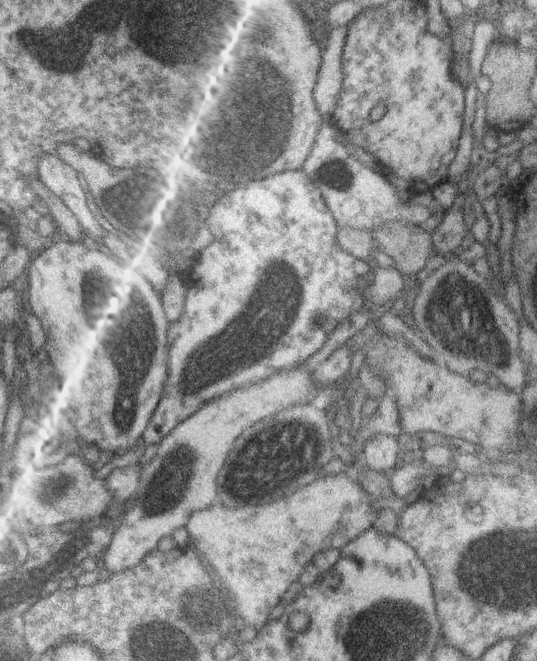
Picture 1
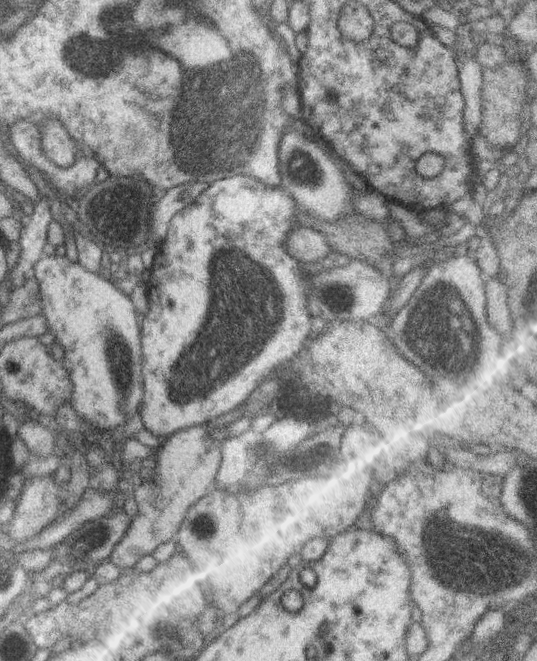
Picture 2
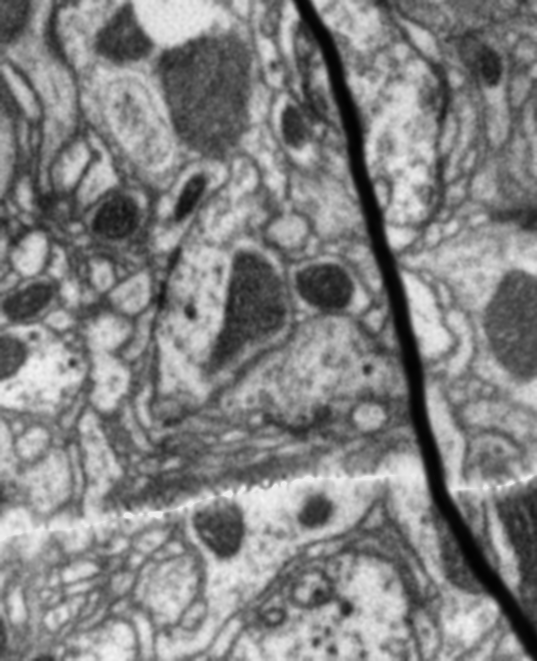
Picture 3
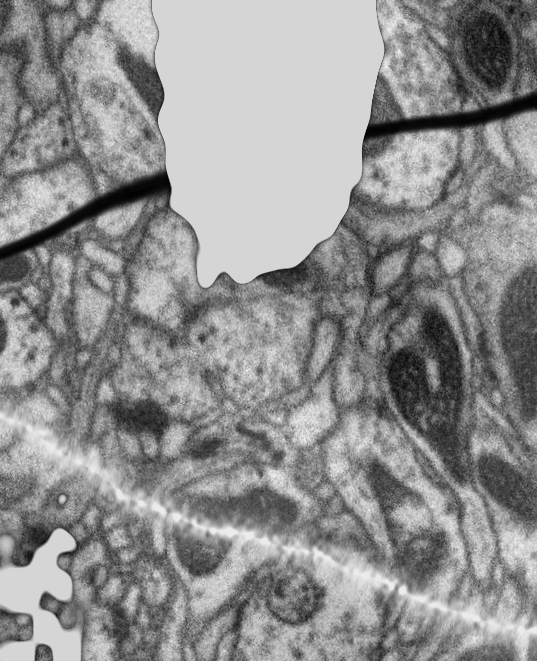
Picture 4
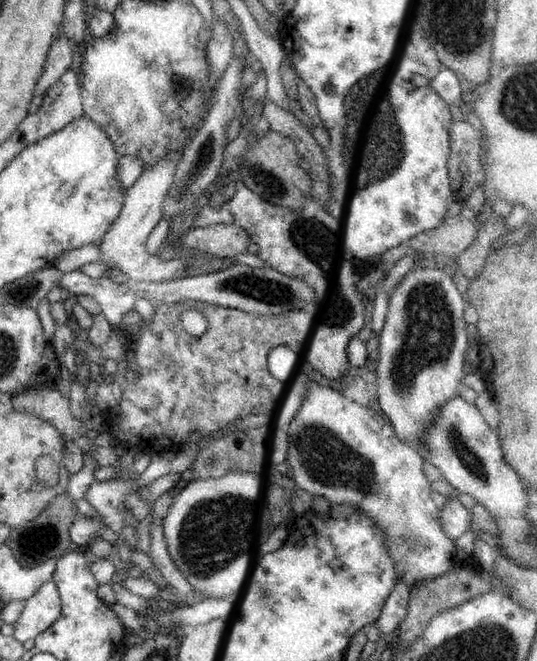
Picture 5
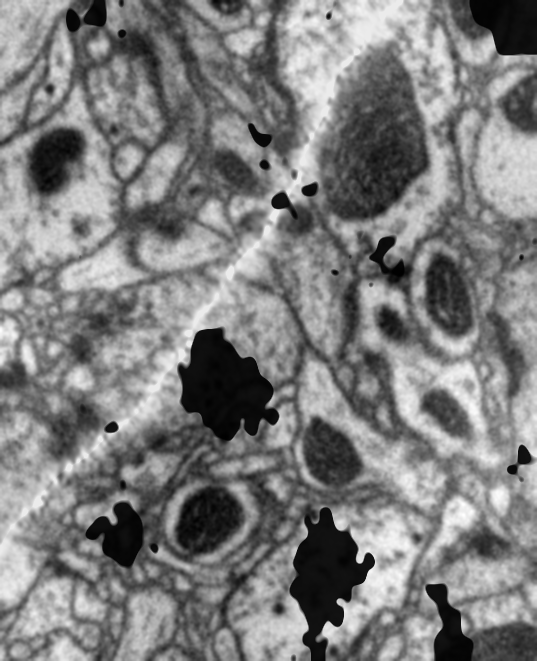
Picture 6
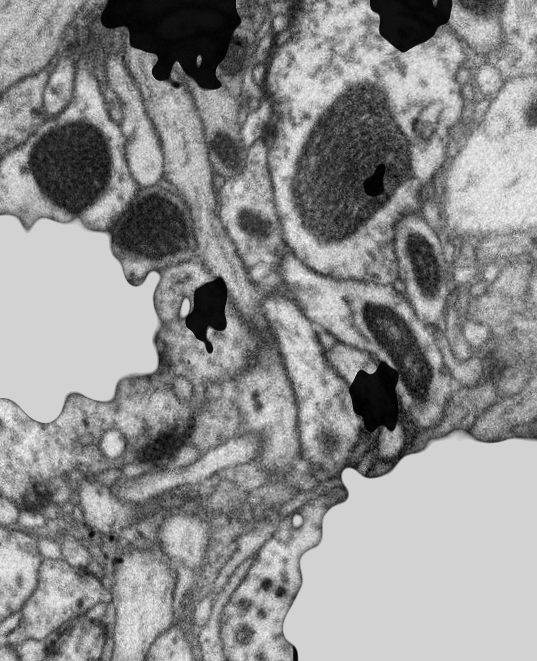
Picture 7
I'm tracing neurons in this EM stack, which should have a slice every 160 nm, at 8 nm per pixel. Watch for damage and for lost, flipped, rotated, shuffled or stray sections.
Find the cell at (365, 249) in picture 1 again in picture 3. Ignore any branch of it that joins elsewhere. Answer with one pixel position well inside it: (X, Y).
(285, 233)

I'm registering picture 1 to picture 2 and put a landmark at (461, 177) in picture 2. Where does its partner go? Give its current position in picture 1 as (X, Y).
(463, 167)

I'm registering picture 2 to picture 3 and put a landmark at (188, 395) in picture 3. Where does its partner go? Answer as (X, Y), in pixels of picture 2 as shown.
(178, 395)

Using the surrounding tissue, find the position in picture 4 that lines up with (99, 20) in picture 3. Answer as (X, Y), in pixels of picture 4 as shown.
(90, 32)

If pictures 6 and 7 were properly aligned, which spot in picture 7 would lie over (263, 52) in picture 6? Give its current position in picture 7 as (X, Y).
(269, 41)

